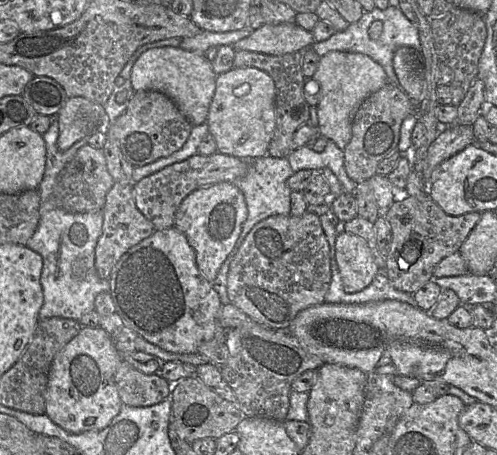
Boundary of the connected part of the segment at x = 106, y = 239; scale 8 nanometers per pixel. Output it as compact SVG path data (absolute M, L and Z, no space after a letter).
M114 183L106 195L102 233L95 247L95 268L100 278L109 280L120 258L133 246L150 237L155 228L138 210L133 197L133 185Z

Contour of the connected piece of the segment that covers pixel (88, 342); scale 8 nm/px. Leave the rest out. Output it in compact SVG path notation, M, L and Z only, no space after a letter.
M82 327L54 357L46 389L45 414L64 430L80 434L104 429L121 410L115 375L122 355L101 327Z

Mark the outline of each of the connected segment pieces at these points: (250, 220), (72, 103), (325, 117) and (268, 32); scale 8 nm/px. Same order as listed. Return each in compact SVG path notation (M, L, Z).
M266 155L250 160L247 174L234 184L240 189L247 206L247 219L242 225L242 230L231 253L237 254L241 244L244 243L248 233L259 222L274 215L290 215L291 193L287 186L288 178L294 174L287 158L274 158Z
M83 97L68 98L56 115L59 125L57 147L67 150L96 130L106 130L108 118L104 107Z
M331 51L321 57L313 79L321 89L321 99L316 106L319 131L344 150L350 142L353 120L359 107L370 94L389 83L387 74L366 54Z
M294 23L265 24L233 45L237 51L251 51L281 56L311 48L317 41L312 32Z

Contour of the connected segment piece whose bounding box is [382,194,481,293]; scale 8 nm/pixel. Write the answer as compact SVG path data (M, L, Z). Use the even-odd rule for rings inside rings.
M407 194L399 195L382 214L392 229L392 243L385 267L387 277L395 289L409 293L415 293L432 279L434 268L443 258L459 251L481 218L480 212L451 216L429 195L414 197Z

